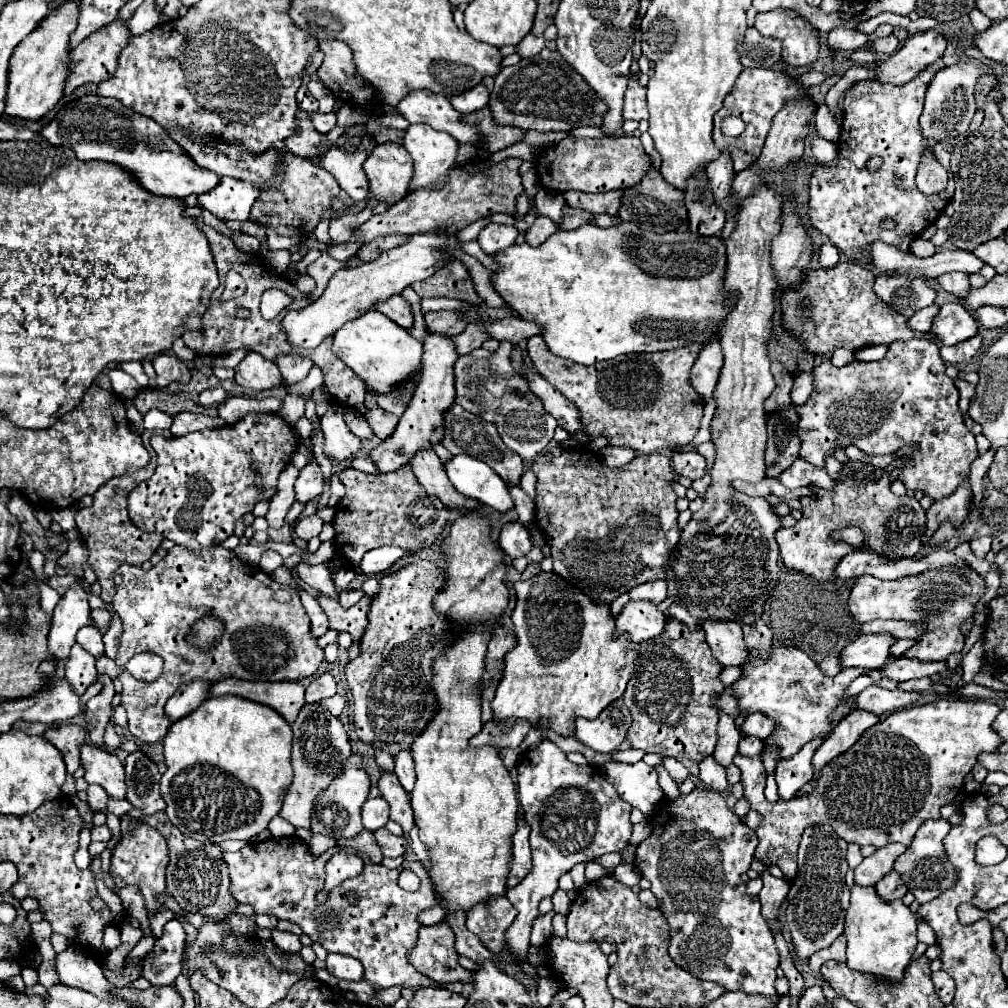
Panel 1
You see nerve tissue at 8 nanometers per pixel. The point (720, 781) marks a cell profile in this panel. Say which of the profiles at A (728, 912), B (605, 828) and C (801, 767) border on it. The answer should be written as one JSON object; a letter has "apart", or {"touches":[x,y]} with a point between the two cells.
{"A":{"touches":[713,789]},"B":"apart","C":"apart"}

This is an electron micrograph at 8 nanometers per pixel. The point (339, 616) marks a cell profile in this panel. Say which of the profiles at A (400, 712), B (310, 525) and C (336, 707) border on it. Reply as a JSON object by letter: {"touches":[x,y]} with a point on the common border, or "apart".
{"A":{"touches":[367,619]},"B":"apart","C":"apart"}

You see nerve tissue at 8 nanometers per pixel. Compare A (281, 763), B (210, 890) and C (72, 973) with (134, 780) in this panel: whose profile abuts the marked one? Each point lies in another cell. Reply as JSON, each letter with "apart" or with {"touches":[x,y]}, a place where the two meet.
{"A":{"touches":[160,793]},"B":{"touches":[154,813]},"C":"apart"}

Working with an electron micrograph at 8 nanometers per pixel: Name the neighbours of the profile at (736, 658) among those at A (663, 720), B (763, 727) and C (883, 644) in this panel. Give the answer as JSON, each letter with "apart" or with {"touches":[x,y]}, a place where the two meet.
{"A":{"touches":[710,649]},"B":"apart","C":"apart"}

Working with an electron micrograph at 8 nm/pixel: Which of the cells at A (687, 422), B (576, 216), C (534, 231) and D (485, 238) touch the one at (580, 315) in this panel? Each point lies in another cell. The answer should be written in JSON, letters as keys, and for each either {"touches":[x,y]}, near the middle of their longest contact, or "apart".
{"A":{"touches":[614,357]},"B":{"touches":[576,227]},"C":{"touches":[543,242]},"D":{"touches":[502,250]}}

